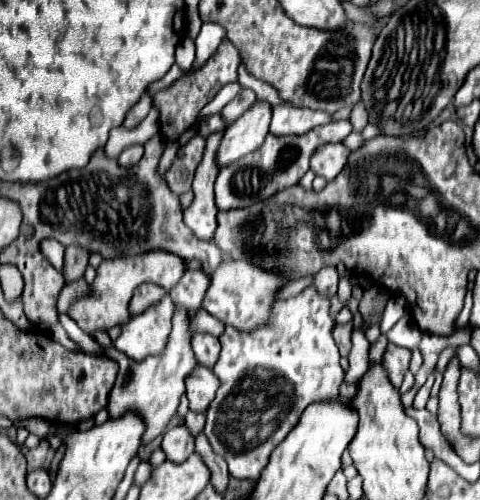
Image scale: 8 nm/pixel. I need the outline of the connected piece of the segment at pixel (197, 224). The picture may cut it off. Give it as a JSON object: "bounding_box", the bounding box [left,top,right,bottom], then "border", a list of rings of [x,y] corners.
{"bounding_box":[183,132,223,240],"border":[[[223,132],[213,133],[207,138],[203,160],[195,172],[193,180],[193,202],[189,208],[183,210],[183,222],[185,226],[201,240],[211,240],[213,232],[217,228],[217,206],[215,206],[214,183],[217,178],[217,148],[221,142]]]}

